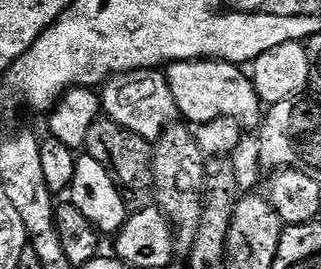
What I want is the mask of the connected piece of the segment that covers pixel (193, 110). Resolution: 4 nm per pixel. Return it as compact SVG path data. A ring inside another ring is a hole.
M188 59L182 63L168 64L165 80L169 82L171 97L175 97L178 116L182 120L190 119L185 121L193 125L216 119L232 119L243 129L260 128L263 104L255 93L252 78L241 71L244 70L238 64L223 63L220 59Z

